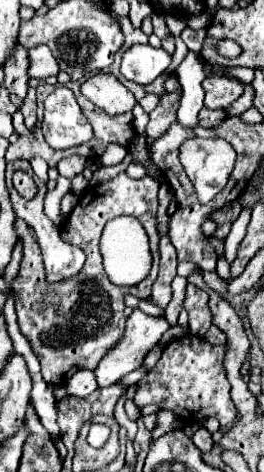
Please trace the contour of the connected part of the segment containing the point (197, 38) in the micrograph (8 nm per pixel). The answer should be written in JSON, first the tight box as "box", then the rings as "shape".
{"box":[180,28,206,52],"shape":[[[184,28],[180,38],[184,40],[184,44],[194,50],[194,52],[200,52],[204,48],[204,42],[206,42],[206,30],[192,30],[192,28]]]}

